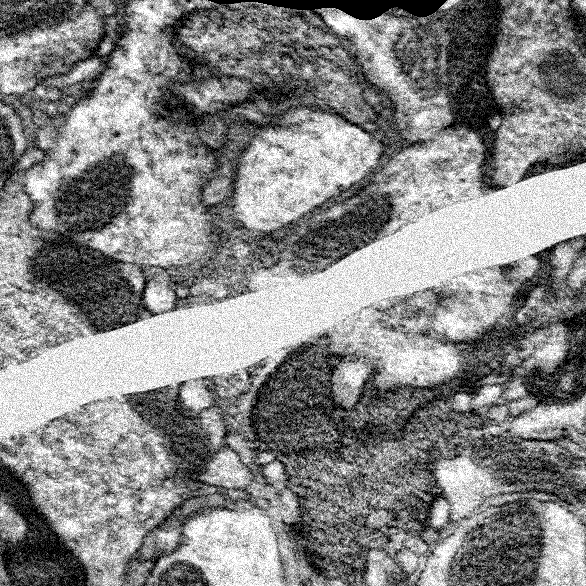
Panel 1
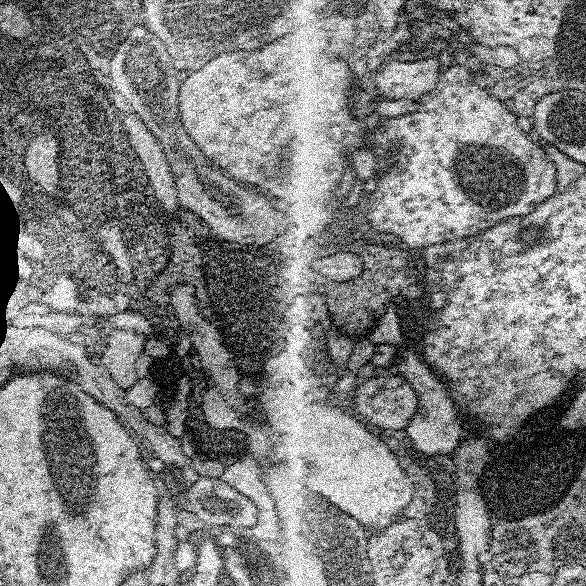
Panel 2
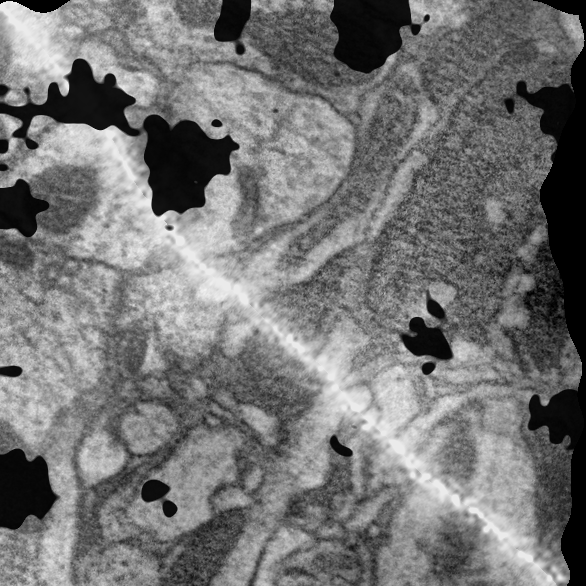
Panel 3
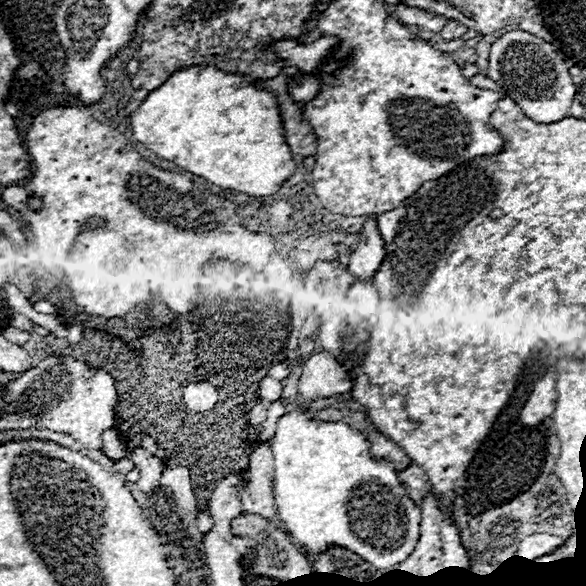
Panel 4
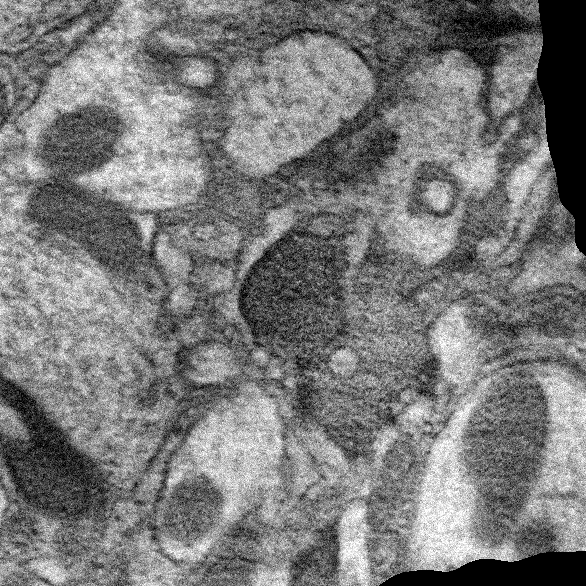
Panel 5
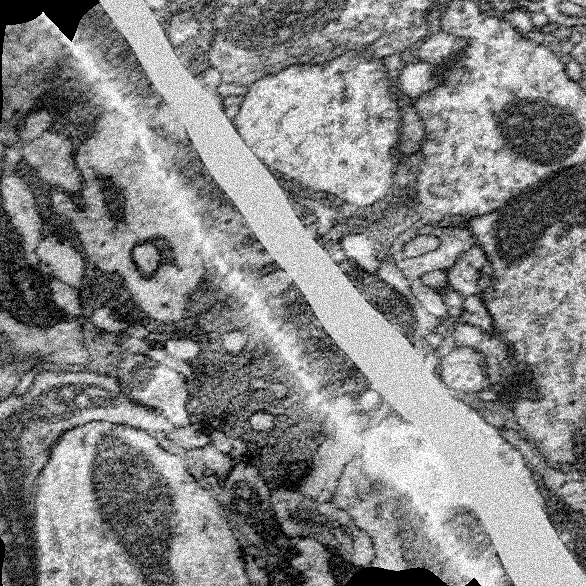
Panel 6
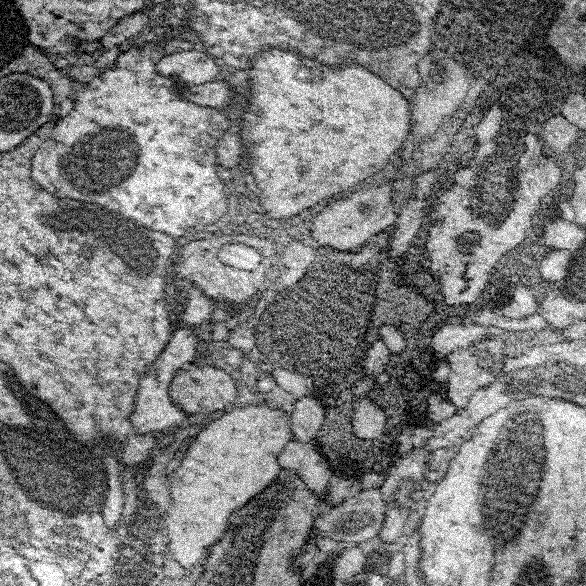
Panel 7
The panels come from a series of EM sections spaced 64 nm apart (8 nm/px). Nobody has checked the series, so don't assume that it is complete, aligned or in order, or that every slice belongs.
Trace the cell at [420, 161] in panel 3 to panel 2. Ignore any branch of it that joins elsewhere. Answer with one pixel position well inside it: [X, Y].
[159, 178]

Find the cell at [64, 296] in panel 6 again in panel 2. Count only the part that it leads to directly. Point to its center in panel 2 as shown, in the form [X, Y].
[33, 251]

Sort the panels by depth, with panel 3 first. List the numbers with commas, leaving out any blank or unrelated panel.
3, 2, 7, 6, 5, 4, 1

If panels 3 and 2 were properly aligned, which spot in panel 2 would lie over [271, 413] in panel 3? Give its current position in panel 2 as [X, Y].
[269, 354]

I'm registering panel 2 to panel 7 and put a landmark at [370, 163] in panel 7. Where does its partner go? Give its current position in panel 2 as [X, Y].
[214, 151]

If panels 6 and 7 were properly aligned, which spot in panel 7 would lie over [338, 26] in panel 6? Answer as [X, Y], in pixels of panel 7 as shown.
[303, 35]

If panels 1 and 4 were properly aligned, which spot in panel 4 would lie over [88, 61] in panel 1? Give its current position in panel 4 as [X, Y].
[409, 9]

